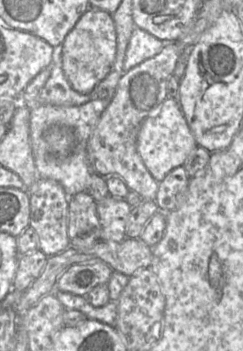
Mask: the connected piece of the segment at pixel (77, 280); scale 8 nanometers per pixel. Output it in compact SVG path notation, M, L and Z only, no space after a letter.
M103 262L75 264L61 275L56 291L83 296L98 285L106 285L112 273Z

